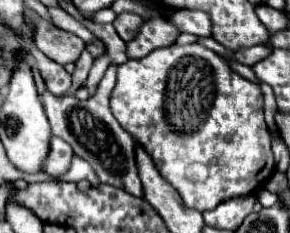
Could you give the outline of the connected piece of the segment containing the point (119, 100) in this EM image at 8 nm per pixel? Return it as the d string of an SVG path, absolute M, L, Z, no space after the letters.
M200 44L156 48L140 60L120 64L118 80L110 96L110 108L122 128L152 156L160 176L174 184L182 202L198 212L212 210L228 198L252 194L252 190L266 182L274 172L260 84L242 78L230 70L224 58Z

